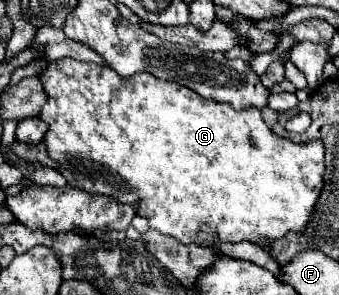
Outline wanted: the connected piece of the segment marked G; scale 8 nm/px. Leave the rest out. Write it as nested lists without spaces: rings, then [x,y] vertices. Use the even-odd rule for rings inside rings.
[[[59,59],[59,61],[47,61],[45,69],[37,75],[43,91],[47,93],[47,103],[39,111],[39,119],[49,125],[49,131],[45,133],[45,147],[47,155],[59,165],[57,171],[67,179],[69,187],[77,187],[81,191],[87,191],[89,195],[107,195],[121,203],[132,205],[139,201],[137,213],[149,221],[153,229],[157,229],[163,235],[171,235],[181,243],[197,243],[205,247],[213,247],[217,243],[225,241],[251,241],[257,245],[265,245],[267,239],[275,241],[281,239],[289,231],[303,231],[303,225],[307,225],[311,217],[311,207],[315,205],[319,197],[319,189],[323,187],[323,143],[311,141],[307,145],[297,145],[287,139],[279,139],[271,133],[271,129],[263,123],[259,109],[243,109],[235,111],[231,105],[219,105],[217,101],[207,101],[193,93],[191,89],[175,83],[175,81],[163,81],[153,77],[151,73],[137,73],[129,79],[121,77],[109,67],[81,63],[75,59]]]

